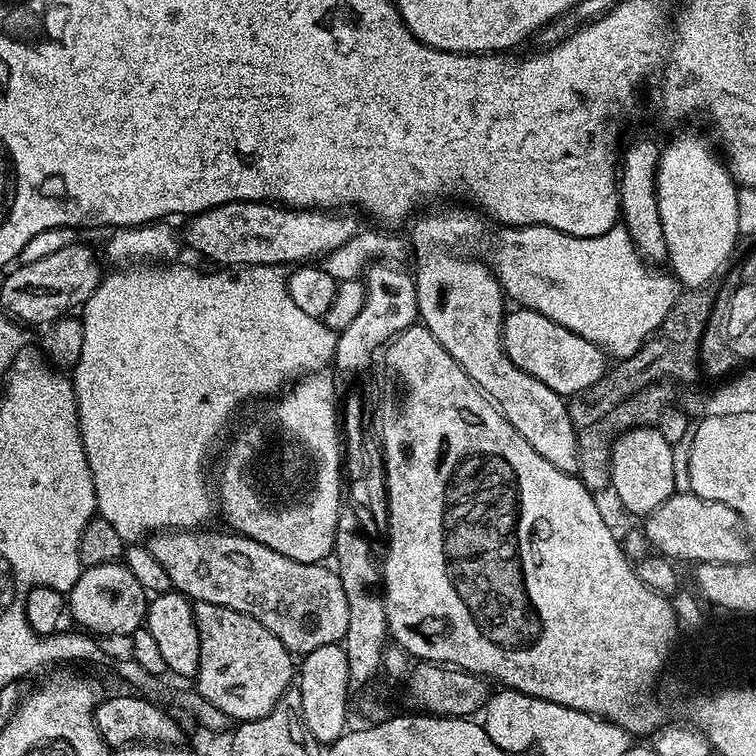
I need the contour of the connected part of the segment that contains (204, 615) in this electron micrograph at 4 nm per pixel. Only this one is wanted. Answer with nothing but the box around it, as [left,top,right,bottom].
[194,601,294,722]

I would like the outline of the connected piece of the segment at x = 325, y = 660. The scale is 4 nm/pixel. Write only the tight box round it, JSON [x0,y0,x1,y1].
[298,643,350,746]

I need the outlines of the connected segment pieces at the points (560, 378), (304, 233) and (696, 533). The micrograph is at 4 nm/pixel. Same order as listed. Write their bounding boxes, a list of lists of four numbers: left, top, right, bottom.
[[504,306,610,398],[182,200,358,266],[642,490,754,564]]

